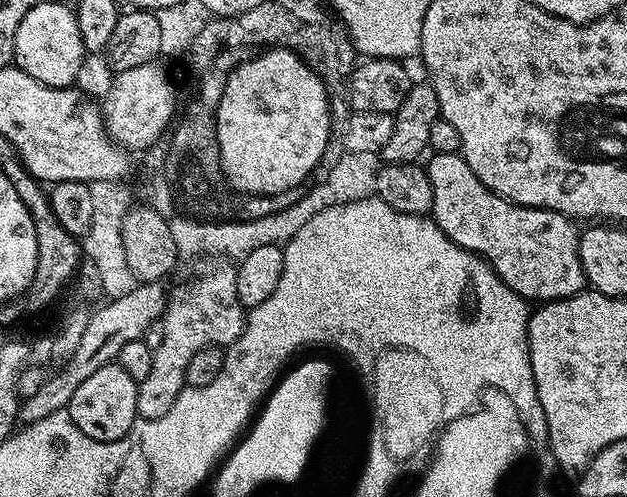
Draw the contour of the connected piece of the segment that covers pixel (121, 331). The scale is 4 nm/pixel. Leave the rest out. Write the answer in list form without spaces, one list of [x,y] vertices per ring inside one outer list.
[[[162,282],[158,283],[139,283],[131,292],[124,296],[117,297],[104,302],[104,307],[100,311],[91,311],[85,334],[77,344],[77,350],[73,352],[73,357],[69,357],[67,362],[58,368],[56,373],[48,374],[45,385],[33,393],[33,397],[23,399],[19,404],[18,422],[23,425],[30,425],[49,417],[53,413],[62,411],[69,405],[77,385],[89,377],[89,373],[97,373],[107,363],[118,360],[121,348],[128,341],[144,338],[148,333],[147,326],[150,323],[158,324],[167,307],[168,288]]]

